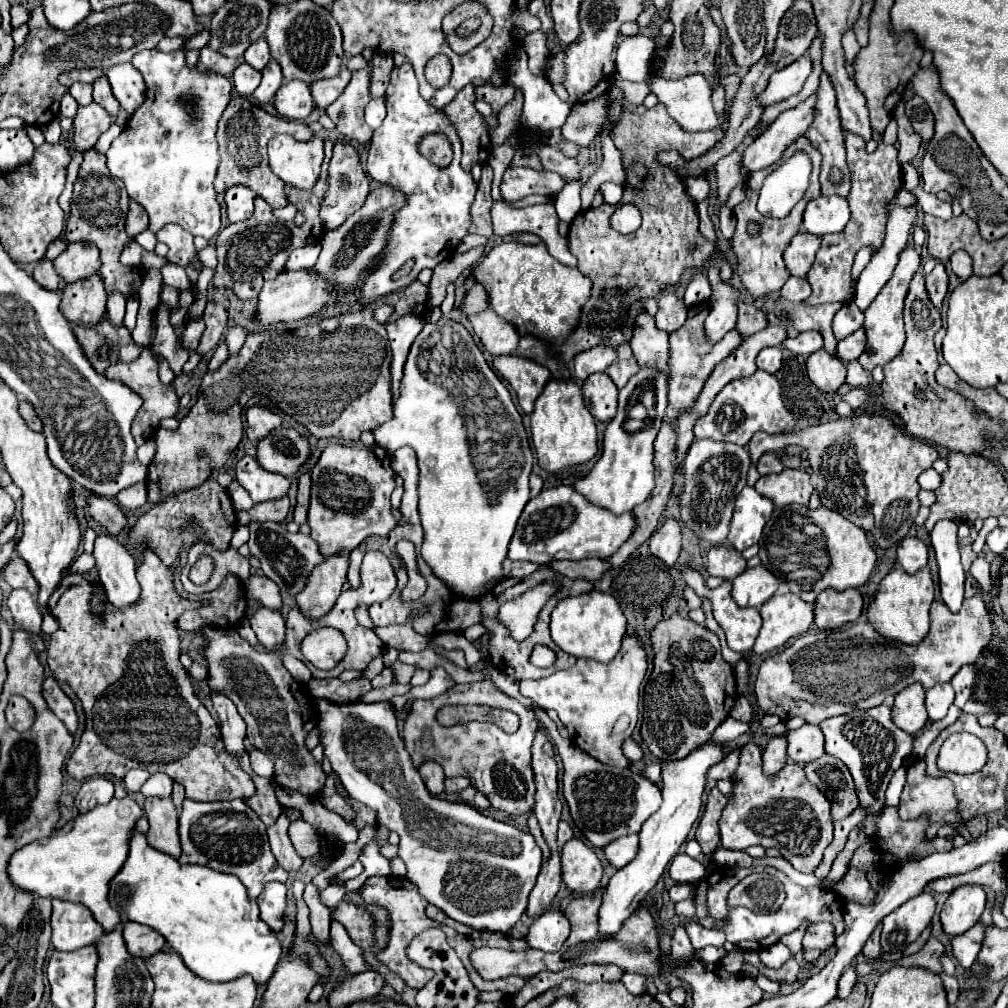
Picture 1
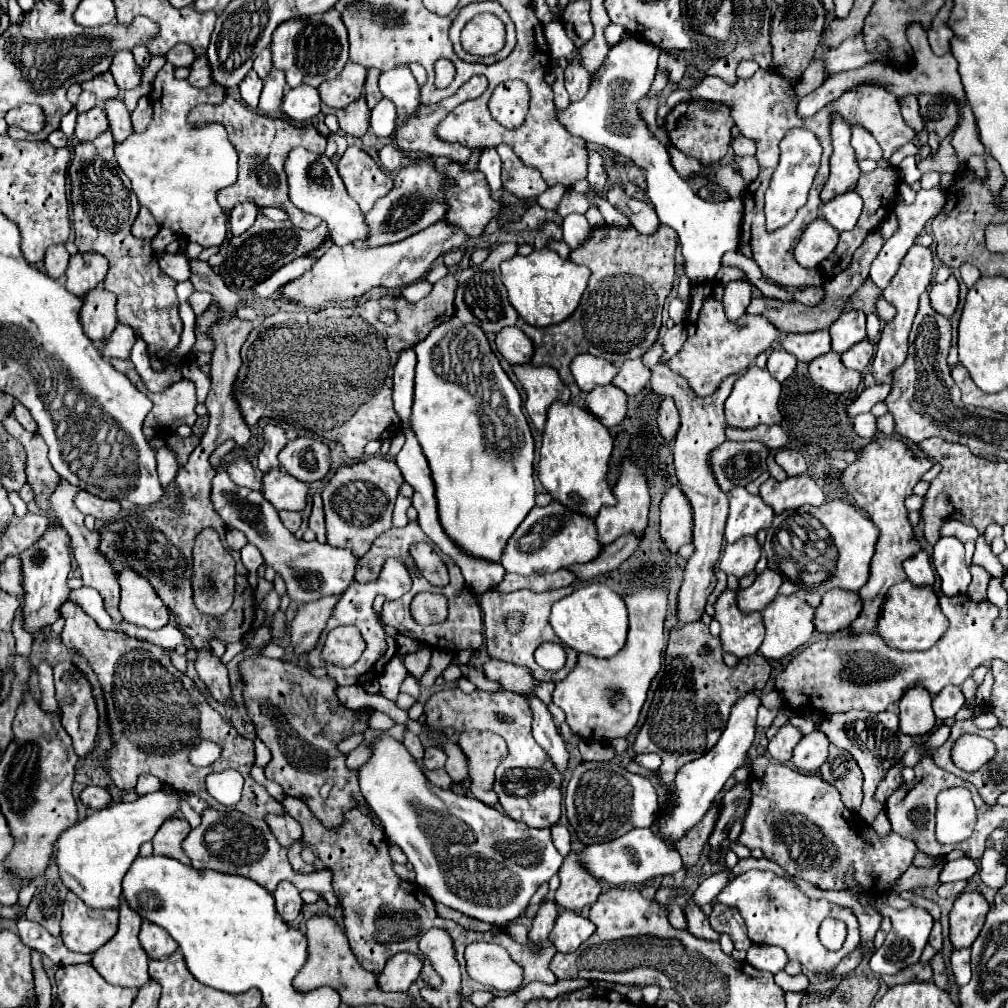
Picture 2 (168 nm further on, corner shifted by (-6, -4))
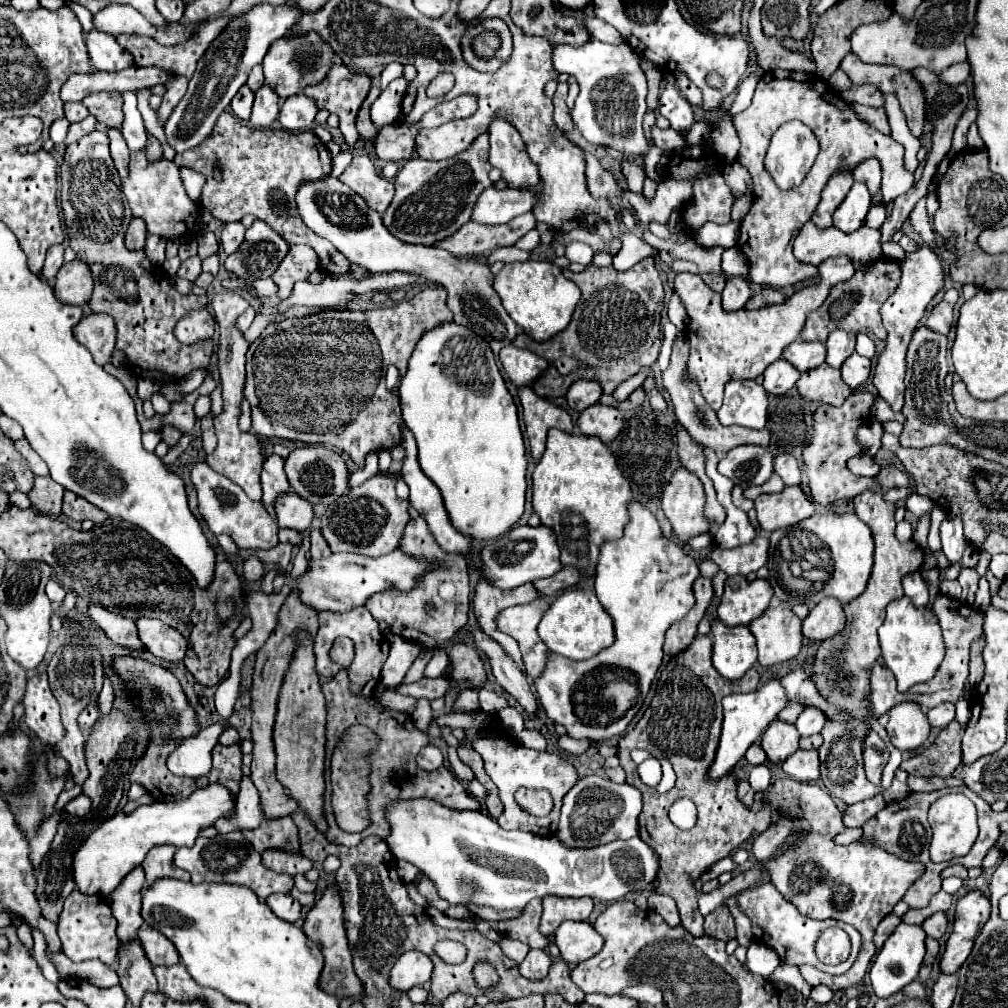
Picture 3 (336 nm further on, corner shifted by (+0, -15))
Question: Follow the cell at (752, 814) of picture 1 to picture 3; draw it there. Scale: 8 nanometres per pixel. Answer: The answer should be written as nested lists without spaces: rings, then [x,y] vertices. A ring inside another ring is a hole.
[[[776,779],[772,789],[776,791],[776,801],[780,801],[774,809],[776,817],[766,831],[754,837],[752,855],[758,863],[764,865],[774,887],[790,903],[794,903],[802,915],[814,919],[840,919],[862,933],[862,949],[858,953],[858,959],[842,977],[826,975],[810,965],[800,967],[802,977],[812,987],[826,985],[832,991],[846,989],[850,985],[856,985],[868,971],[876,955],[872,937],[878,923],[888,913],[892,913],[892,907],[904,897],[910,883],[914,883],[914,879],[922,875],[924,865],[894,857],[882,847],[876,847],[874,843],[866,841],[864,837],[856,839],[846,847],[836,845],[834,837],[846,827],[834,799],[820,785],[800,783],[792,779]],[[800,829],[802,837],[788,847],[786,841]]]

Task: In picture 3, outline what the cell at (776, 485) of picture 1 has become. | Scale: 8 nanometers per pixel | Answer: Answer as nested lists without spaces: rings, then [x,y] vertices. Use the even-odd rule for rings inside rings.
[[[784,487],[780,493],[760,495],[754,499],[754,503],[758,523],[768,533],[782,527],[792,527],[814,513],[814,503],[800,487]]]

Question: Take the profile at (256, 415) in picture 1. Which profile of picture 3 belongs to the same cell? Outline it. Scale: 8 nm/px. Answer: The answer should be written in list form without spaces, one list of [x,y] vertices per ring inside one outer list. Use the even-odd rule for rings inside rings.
[[[268,455],[264,465],[262,465],[262,501],[264,503],[274,503],[276,495],[282,491],[288,491],[290,485],[286,483],[284,475],[284,459],[280,455]]]

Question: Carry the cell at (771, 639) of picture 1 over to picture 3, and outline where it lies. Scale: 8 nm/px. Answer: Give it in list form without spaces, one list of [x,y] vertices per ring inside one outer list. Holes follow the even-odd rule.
[[[774,601],[748,627],[758,643],[758,663],[772,667],[794,659],[802,649],[802,619],[794,615],[790,603]]]

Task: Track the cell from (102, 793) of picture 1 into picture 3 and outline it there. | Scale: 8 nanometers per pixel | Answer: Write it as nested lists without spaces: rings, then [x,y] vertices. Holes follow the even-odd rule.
[[[78,795],[76,799],[72,799],[68,805],[66,805],[66,813],[68,815],[78,815],[78,817],[84,817],[88,811],[90,811],[90,807],[92,807],[92,801],[90,801],[90,797],[86,797],[86,795]]]

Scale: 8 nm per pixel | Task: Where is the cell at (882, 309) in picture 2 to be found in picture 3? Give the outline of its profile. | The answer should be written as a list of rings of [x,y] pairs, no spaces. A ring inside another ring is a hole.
[[[886,257],[876,261],[866,271],[856,271],[854,279],[850,279],[842,285],[836,285],[836,289],[832,289],[830,295],[826,297],[826,301],[816,311],[808,313],[806,325],[800,331],[800,339],[802,341],[826,343],[826,337],[838,327],[838,329],[846,329],[850,333],[872,331],[878,339],[884,341],[886,339],[886,329],[882,325],[880,307],[888,299],[888,295],[894,291],[894,287],[898,285],[898,275],[900,275],[900,265],[886,259]]]

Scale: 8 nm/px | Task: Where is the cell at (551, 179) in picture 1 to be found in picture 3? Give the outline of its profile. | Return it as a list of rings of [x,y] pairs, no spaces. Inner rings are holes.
[[[496,115],[488,127],[490,165],[502,171],[502,181],[510,189],[532,189],[538,185],[538,171],[526,155],[518,129],[504,117]]]

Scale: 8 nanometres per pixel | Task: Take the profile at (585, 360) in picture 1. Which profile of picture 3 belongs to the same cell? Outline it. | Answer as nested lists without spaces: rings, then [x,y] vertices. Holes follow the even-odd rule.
[[[576,379],[566,393],[566,401],[574,411],[584,411],[586,407],[598,403],[600,395],[602,385],[598,385],[596,379]]]

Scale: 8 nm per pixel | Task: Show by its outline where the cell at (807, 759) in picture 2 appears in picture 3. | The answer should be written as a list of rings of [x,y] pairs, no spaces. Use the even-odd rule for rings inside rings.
[[[798,749],[782,763],[784,773],[796,781],[818,781],[820,779],[818,767],[820,767],[818,751],[804,751],[804,749]]]

